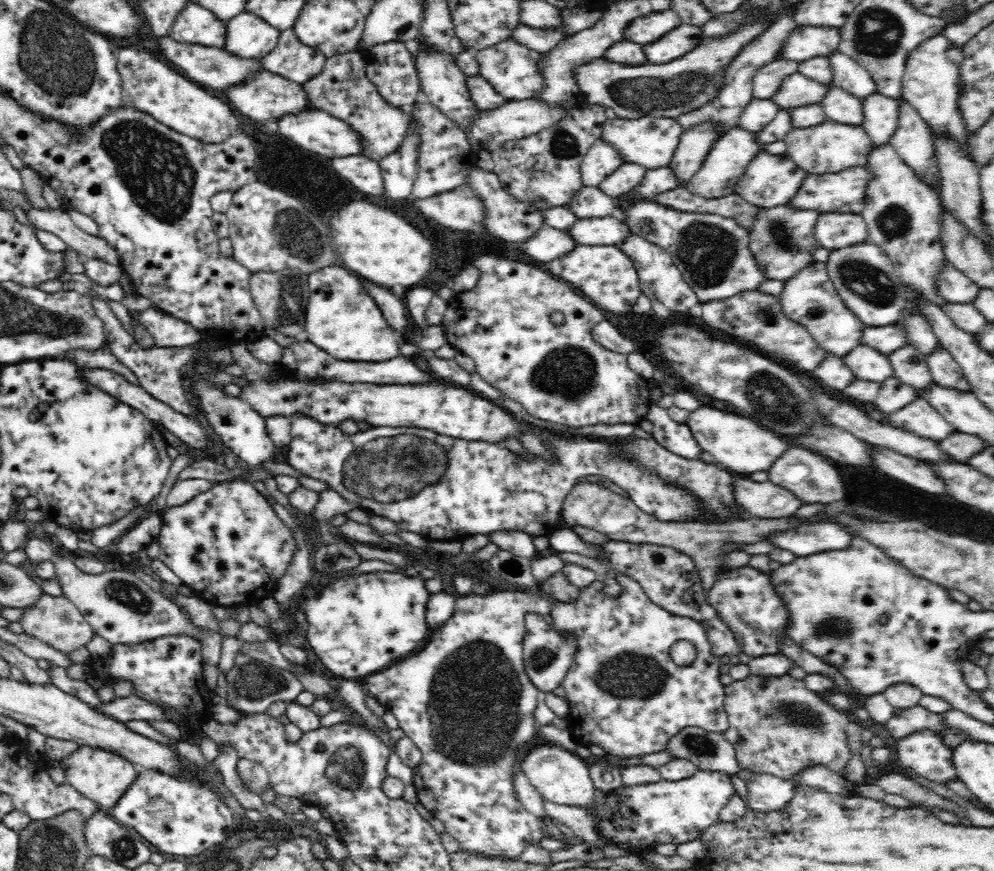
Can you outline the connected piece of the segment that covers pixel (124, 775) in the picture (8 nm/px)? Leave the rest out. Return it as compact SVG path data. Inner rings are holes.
M79 746L78 750L62 760L61 767L66 781L105 812L118 804L118 800L139 780L141 772L137 765L121 756L84 746Z

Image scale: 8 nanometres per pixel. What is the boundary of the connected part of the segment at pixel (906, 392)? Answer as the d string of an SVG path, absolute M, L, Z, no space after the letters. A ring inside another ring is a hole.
M895 376L879 383L879 389L872 402L882 412L894 412L910 404L918 396L917 392Z

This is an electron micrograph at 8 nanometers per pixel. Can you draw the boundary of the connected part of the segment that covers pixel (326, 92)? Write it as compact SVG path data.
M359 50L333 54L327 57L322 72L306 82L304 88L318 110L352 123L368 145L368 152L364 155L379 160L383 154L392 152L400 144L409 121L409 113L406 107L392 104L380 93L374 81L368 78L367 63L365 55Z

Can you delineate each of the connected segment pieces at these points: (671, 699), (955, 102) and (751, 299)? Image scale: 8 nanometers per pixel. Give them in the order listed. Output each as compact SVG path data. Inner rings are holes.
M618 573L618 580L624 585L624 592L622 592L620 598L608 598L601 591L601 582L599 580L592 582L590 586L579 589L578 594L569 601L561 601L550 596L546 597L548 605L546 613L550 616L550 624L553 624L558 631L574 631L574 633L578 635L579 652L576 654L574 663L571 665L571 670L568 672L565 680L561 683L561 687L566 691L565 697L566 700L568 700L570 708L565 720L571 734L580 744L602 744L602 748L605 752L614 756L641 757L645 754L662 752L667 740L672 735L675 735L677 730L684 727L694 726L703 728L708 732L721 733L728 727L728 718L724 711L723 703L725 686L722 684L722 680L720 680L720 676L722 676L722 672L720 672L721 658L713 652L713 647L706 638L704 631L693 620L678 616L652 601L650 595L646 593L642 585L634 578L623 573ZM678 640L687 640L694 646L694 649L696 649L696 658L694 658L692 664L688 664L688 666L676 665L673 662L672 656L670 656L672 646L678 642Z
M944 35L926 40L908 56L903 96L900 99L906 106L912 107L936 139L951 140L966 158L975 161L974 149L967 143L971 128L968 127L963 109L960 108L960 99L966 90L966 83L960 78L964 60L966 55L962 47L950 42Z
M760 288L739 290L727 297L701 302L702 320L718 330L742 338L744 342L750 340L766 354L780 356L782 360L788 360L804 370L812 370L822 360L825 350L816 342L806 325L790 319L784 313L780 296L766 293Z

